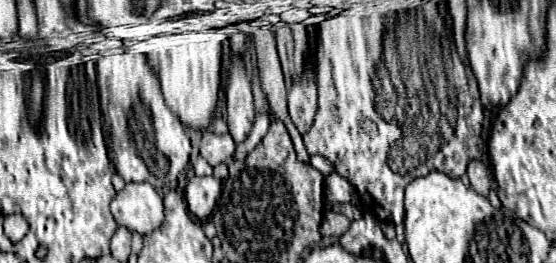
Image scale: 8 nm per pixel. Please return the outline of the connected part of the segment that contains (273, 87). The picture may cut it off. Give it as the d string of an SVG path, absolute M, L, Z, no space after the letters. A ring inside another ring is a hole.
M262 26L254 32L254 44L256 44L256 52L258 52L260 82L262 82L264 94L270 102L270 110L278 120L282 120L286 124L286 128L292 136L298 160L308 162L308 152L302 144L302 136L288 116L286 86L284 86L284 76L282 76L282 70L280 70L280 60L278 60L278 54L276 54L276 44L274 44L274 36L272 36L270 26Z

